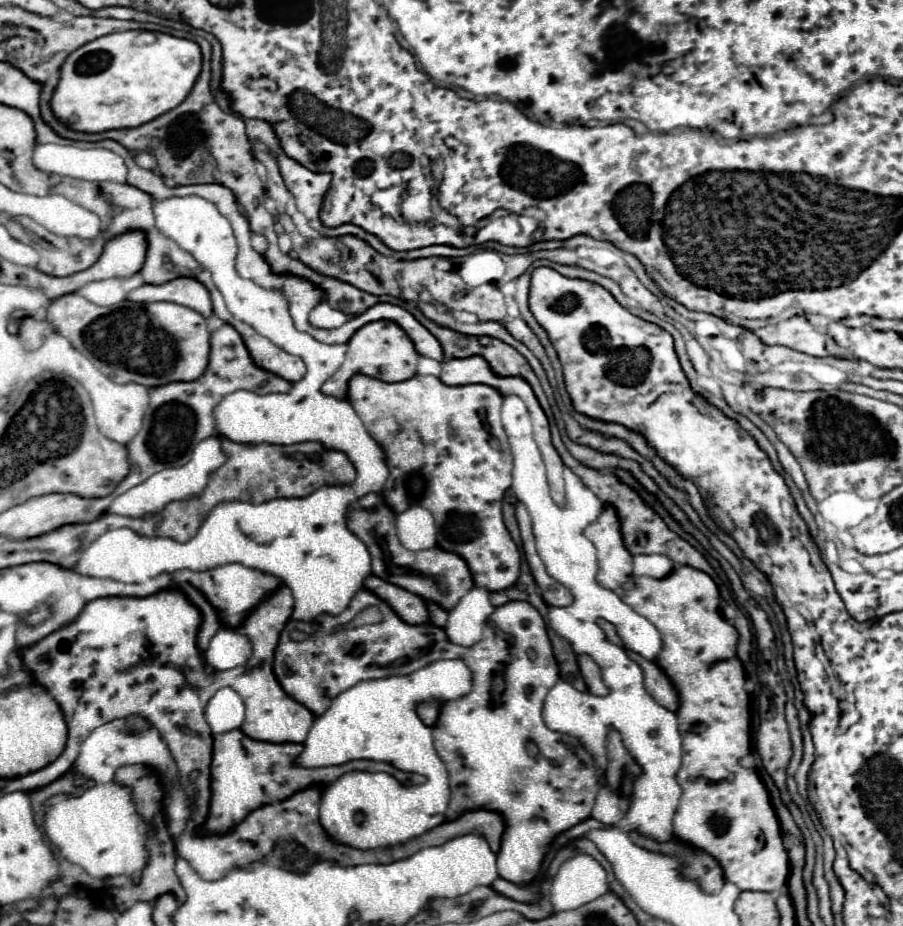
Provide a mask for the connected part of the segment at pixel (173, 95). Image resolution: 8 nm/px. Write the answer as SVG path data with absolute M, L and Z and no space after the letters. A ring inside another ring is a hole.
M150 31L110 33L68 55L52 97L52 111L68 127L86 133L138 127L178 107L200 71L202 51L196 41Z

